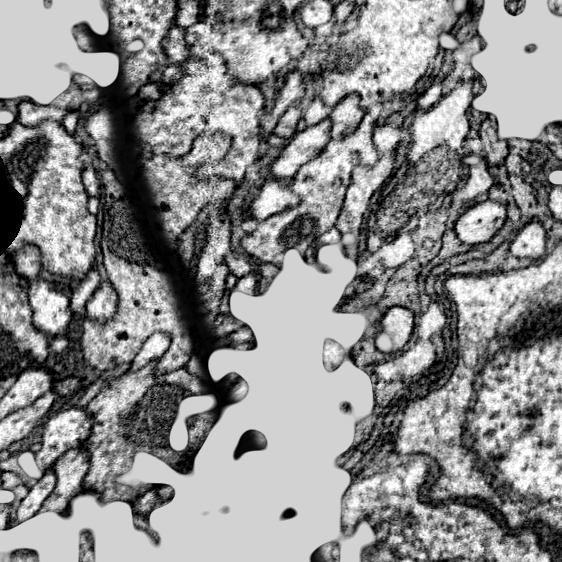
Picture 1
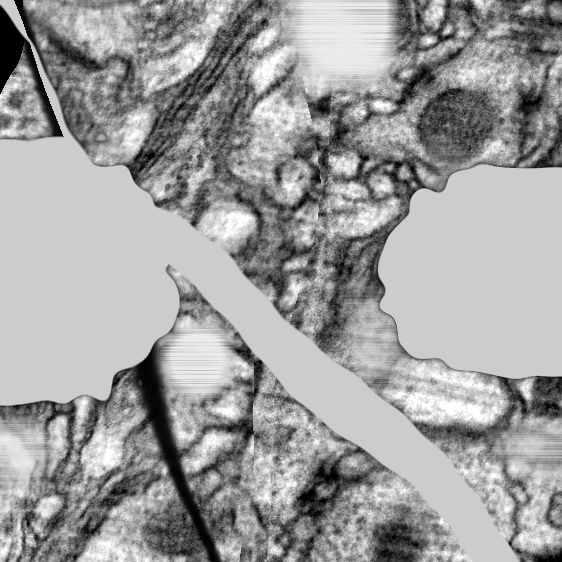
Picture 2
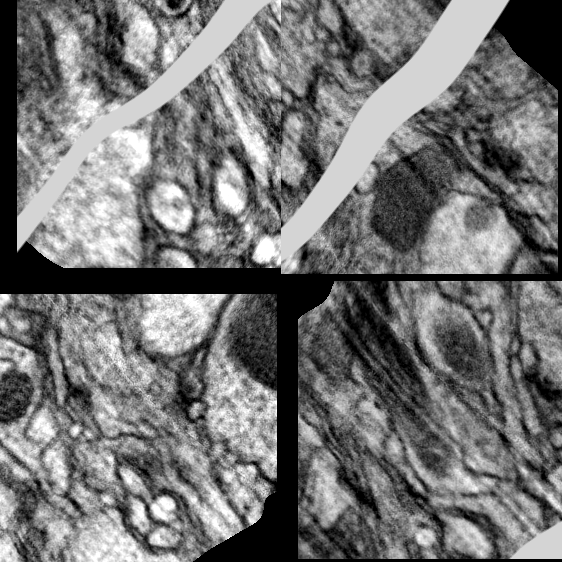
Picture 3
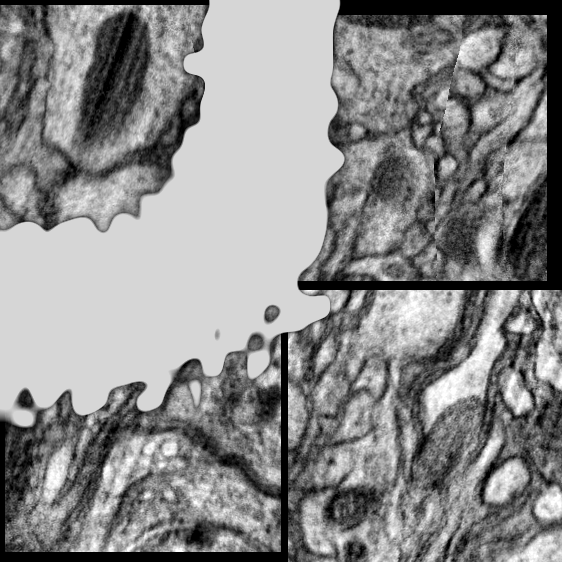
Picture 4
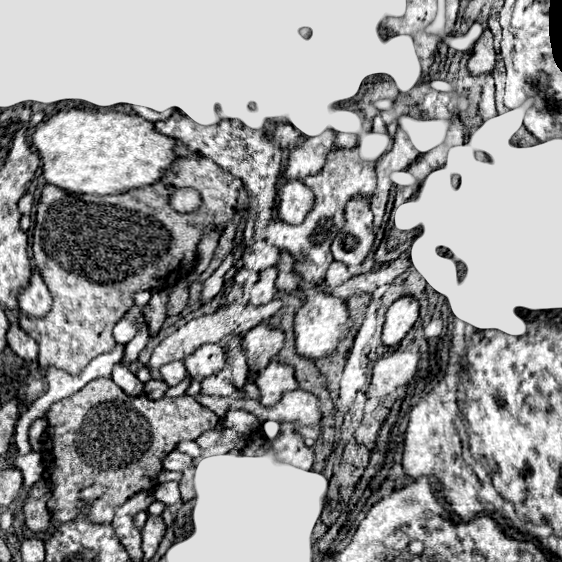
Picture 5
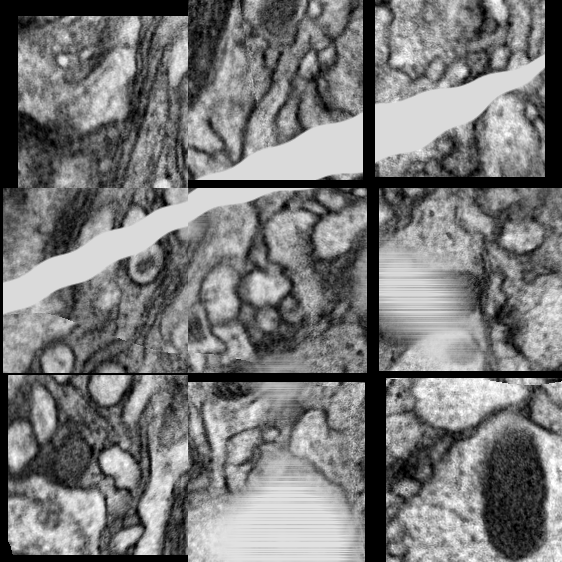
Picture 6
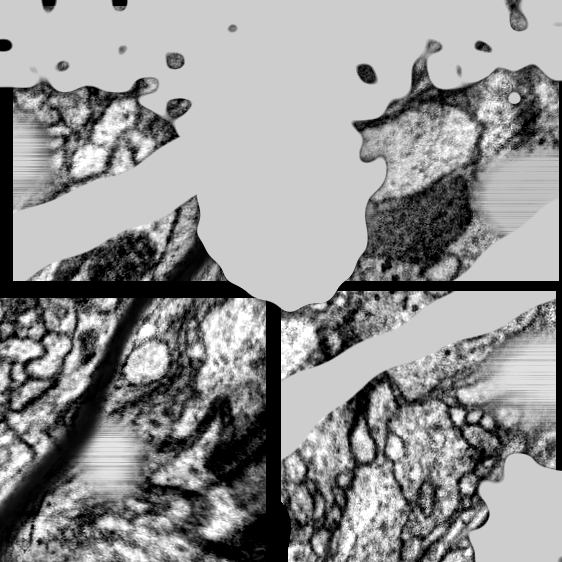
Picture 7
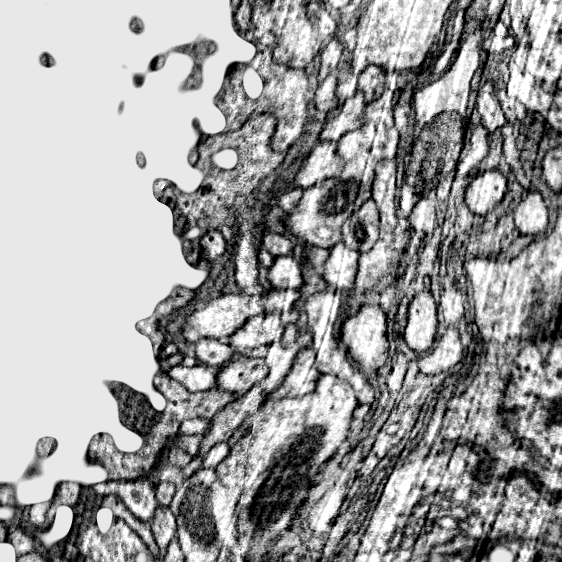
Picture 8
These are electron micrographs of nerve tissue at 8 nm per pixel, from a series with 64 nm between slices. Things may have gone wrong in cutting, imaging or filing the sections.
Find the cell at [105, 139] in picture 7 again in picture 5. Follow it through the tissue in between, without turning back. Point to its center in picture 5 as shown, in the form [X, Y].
[310, 158]

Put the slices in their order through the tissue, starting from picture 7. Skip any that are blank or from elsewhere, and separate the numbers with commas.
7, 3, 6, 4, 8, 1, 2, 5

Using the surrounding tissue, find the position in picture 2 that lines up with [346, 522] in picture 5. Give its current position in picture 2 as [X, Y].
[222, 54]

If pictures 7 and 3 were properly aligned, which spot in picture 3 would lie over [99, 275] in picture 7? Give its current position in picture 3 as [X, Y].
[15, 377]

